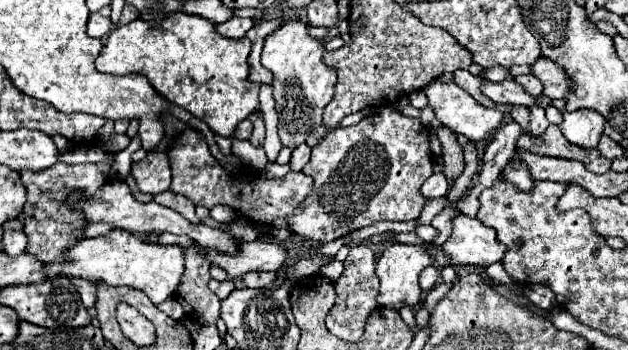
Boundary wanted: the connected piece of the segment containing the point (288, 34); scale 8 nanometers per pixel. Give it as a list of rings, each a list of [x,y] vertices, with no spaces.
[[[288,20],[272,32],[262,50],[262,64],[274,74],[274,100],[278,112],[278,134],[286,148],[294,150],[302,142],[306,142],[308,134],[322,124],[322,110],[334,96],[336,86],[336,70],[328,68],[322,62],[324,44],[306,34],[306,24],[298,20]]]

